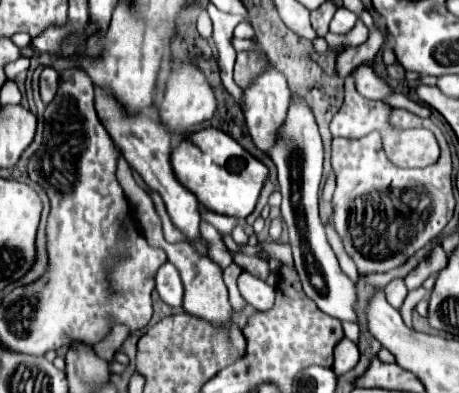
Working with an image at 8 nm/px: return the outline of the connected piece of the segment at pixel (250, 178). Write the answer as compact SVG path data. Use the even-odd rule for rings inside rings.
M202 128L192 132L174 148L170 154L170 164L174 164L174 174L178 174L178 180L194 192L204 208L234 218L246 218L254 210L262 184L268 176L268 168L262 162L258 162L232 136L218 128Z

